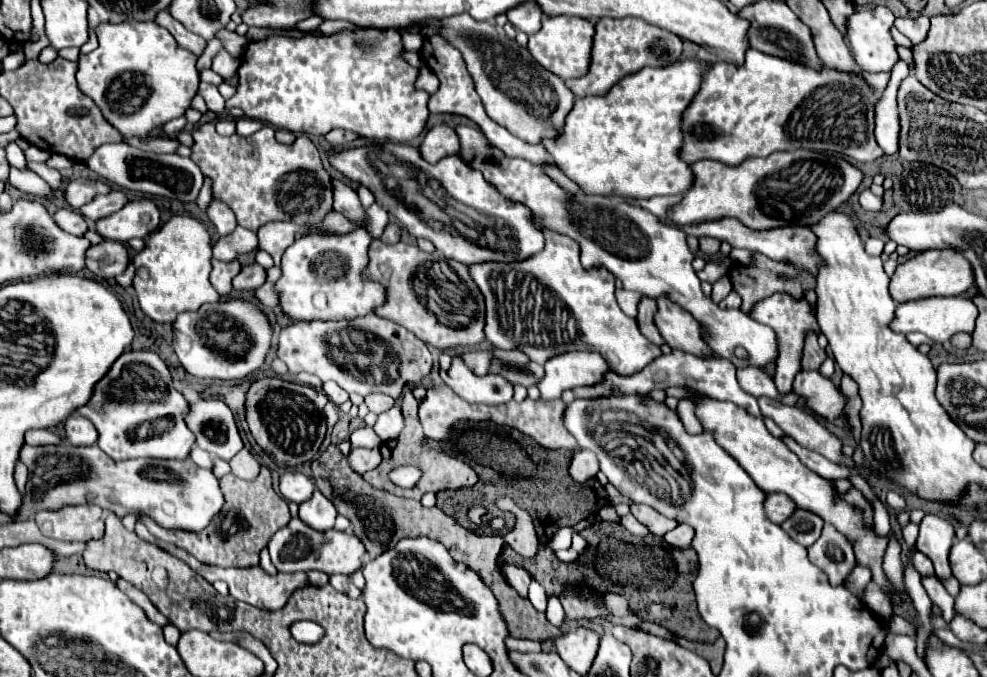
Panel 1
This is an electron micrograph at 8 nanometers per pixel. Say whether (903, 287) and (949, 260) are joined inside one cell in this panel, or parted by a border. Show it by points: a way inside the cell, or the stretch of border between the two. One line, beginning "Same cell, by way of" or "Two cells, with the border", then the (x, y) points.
Same cell, by way of (932, 274)

